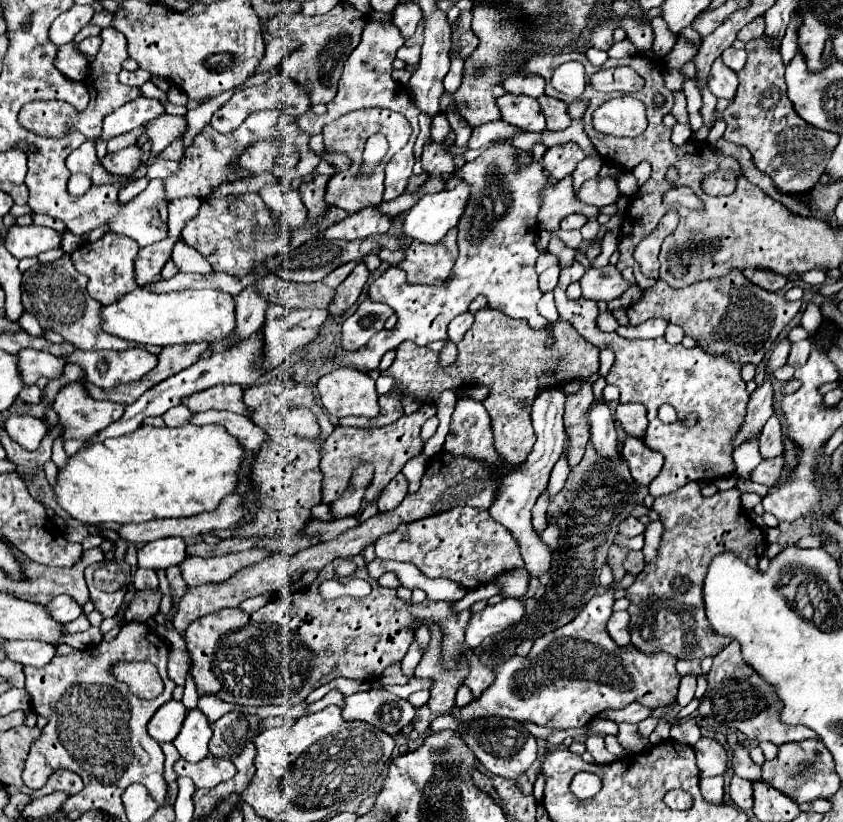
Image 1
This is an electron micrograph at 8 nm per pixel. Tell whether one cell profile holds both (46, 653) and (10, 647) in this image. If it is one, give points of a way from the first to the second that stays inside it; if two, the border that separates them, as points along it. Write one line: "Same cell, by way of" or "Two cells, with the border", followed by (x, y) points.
Same cell, by way of (27, 659)

